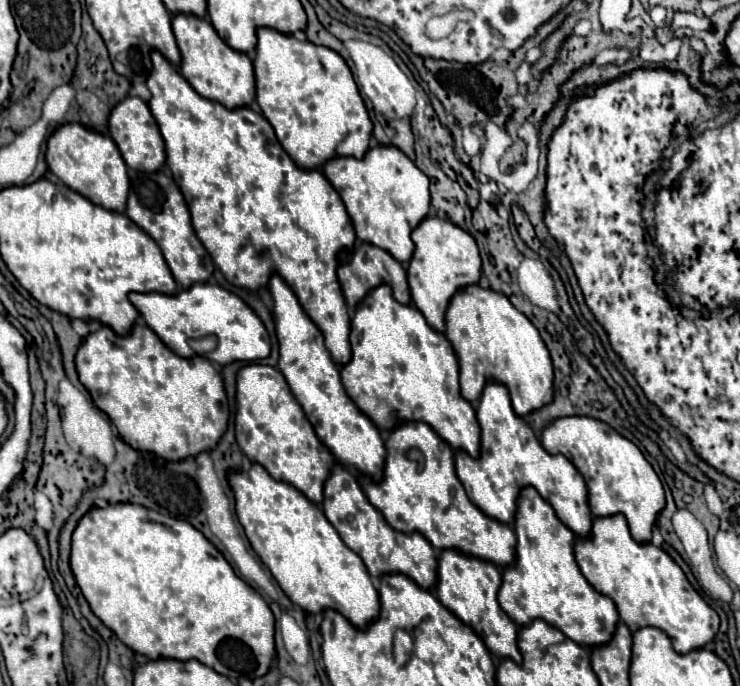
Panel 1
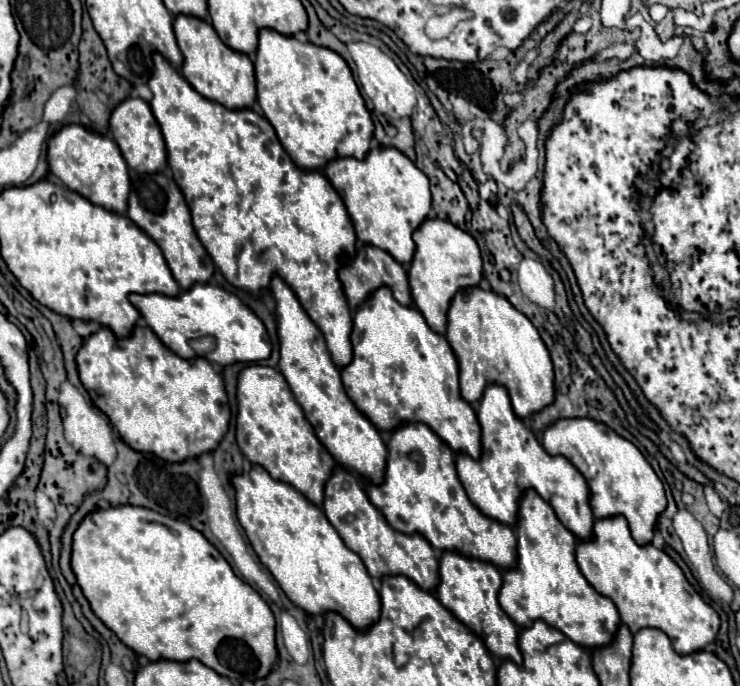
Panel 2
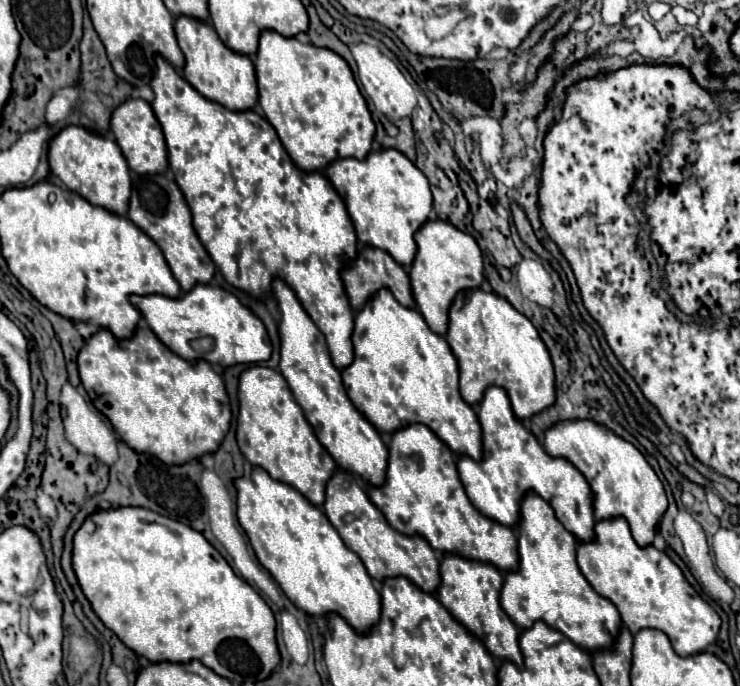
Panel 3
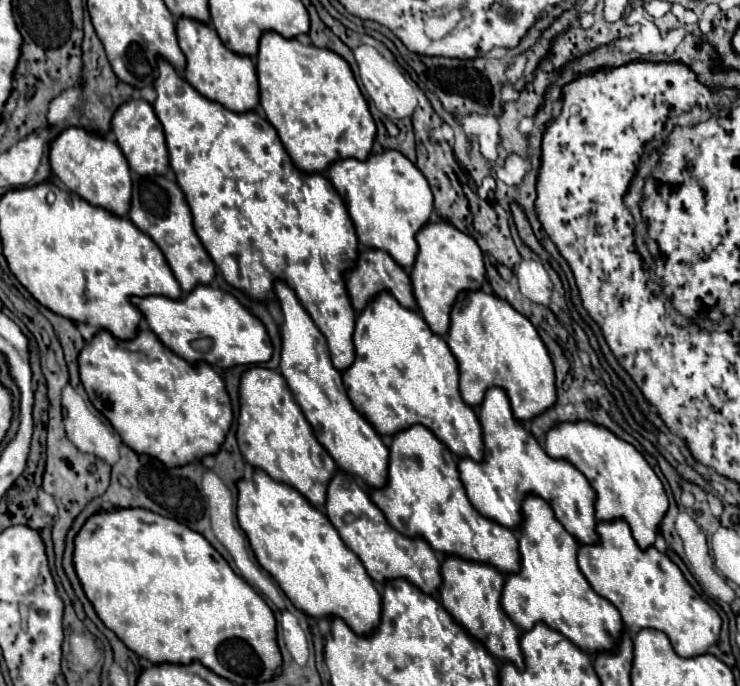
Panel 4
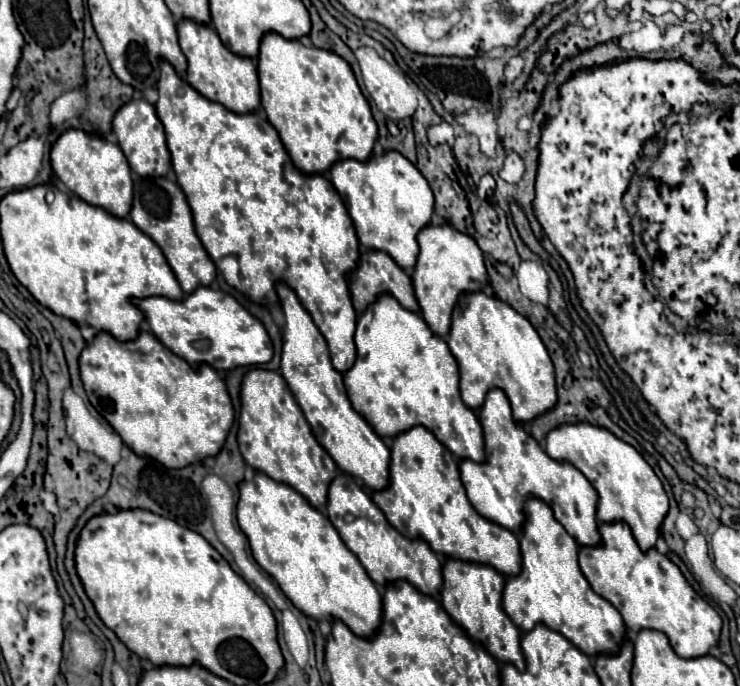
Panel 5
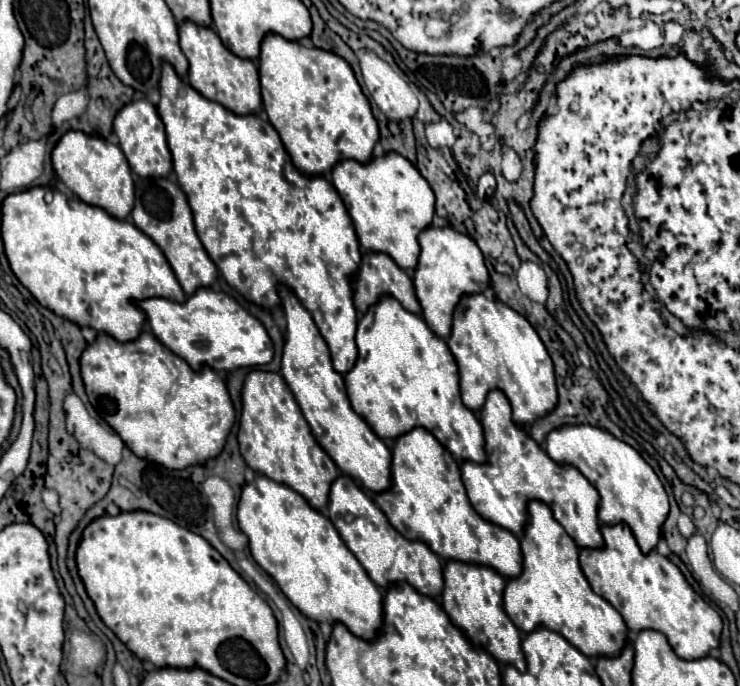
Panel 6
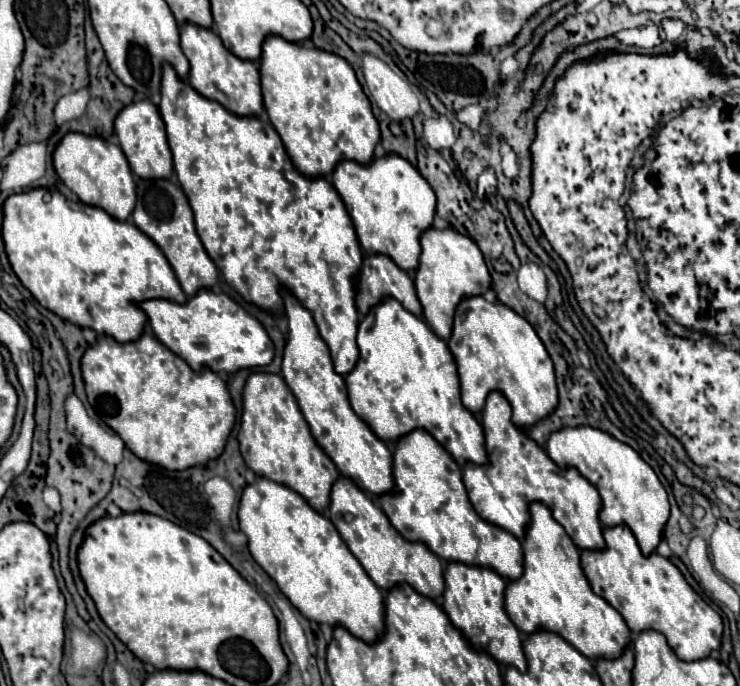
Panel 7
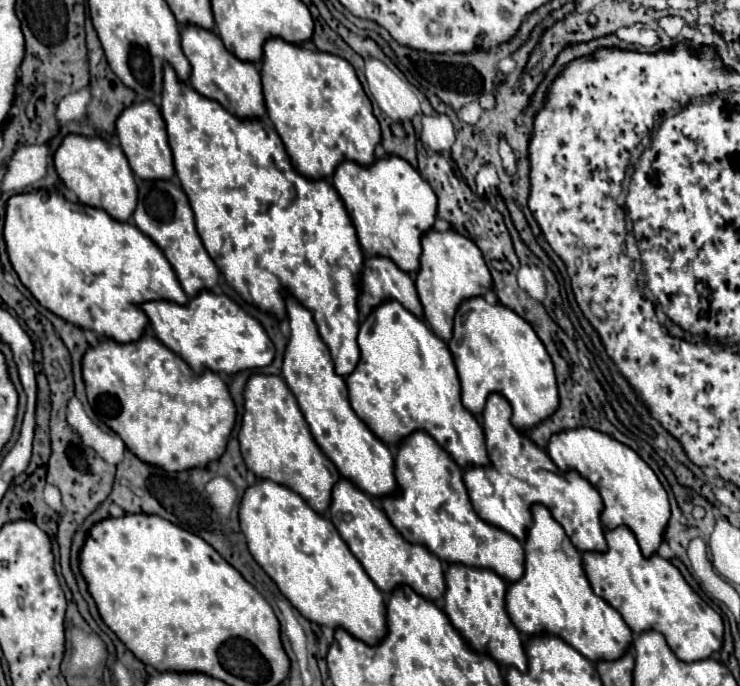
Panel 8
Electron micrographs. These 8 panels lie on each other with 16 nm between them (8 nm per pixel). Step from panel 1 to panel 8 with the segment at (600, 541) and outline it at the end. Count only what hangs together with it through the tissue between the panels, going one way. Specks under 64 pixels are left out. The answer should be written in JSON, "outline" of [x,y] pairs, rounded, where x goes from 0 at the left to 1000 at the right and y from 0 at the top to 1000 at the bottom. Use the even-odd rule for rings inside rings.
{"outline":[[[846,767],[819,773],[819,790],[822,802],[816,808],[811,805],[786,808],[789,831],[805,869],[819,875],[827,886],[832,886],[857,924],[873,918],[886,918],[897,924],[908,950],[914,950],[914,956],[924,965],[954,962],[957,956],[962,956],[976,945],[978,933],[976,898],[968,889],[962,889],[927,851],[914,825],[908,825],[889,808],[873,816],[865,805],[857,778]]]}

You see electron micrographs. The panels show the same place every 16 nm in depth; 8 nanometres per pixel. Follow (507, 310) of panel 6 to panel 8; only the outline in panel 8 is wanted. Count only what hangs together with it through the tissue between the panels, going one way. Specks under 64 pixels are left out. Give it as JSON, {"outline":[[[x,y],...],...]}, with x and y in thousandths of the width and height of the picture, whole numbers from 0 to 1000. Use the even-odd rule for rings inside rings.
{"outline":[[[654,434],[624,440],[614,464],[614,490],[605,507],[624,563],[624,589],[632,601],[651,603],[659,577],[676,574],[689,586],[695,621],[703,630],[751,601],[754,563],[746,525],[719,475],[689,449],[678,443],[665,446]]]}

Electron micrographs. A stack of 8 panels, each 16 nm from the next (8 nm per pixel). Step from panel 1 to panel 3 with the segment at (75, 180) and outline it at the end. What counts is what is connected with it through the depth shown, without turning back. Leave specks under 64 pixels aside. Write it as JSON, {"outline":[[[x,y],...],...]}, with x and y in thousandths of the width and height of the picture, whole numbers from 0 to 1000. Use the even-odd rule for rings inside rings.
{"outline":[[[92,184],[68,207],[65,236],[70,254],[76,254],[92,271],[92,277],[108,283],[122,297],[138,300],[159,315],[170,315],[178,262],[170,230],[154,204],[130,198],[108,184]]]}

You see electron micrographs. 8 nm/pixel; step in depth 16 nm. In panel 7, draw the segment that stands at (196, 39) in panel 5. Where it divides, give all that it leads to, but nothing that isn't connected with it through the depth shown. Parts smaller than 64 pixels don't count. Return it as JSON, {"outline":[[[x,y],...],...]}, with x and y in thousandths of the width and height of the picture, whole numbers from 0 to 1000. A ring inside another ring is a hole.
{"outline":[[[246,35],[243,61],[257,90],[254,120],[259,128],[265,128],[273,140],[297,149],[316,169],[351,169],[357,163],[351,105],[343,90],[324,87],[322,82],[316,82],[303,70],[300,58],[292,52],[289,44],[281,44],[265,35]]]}

